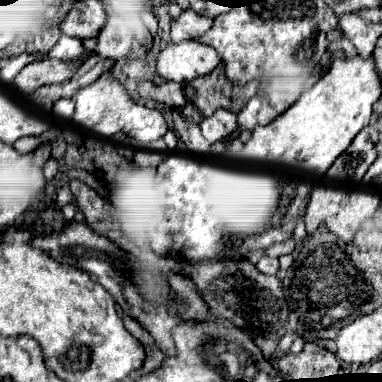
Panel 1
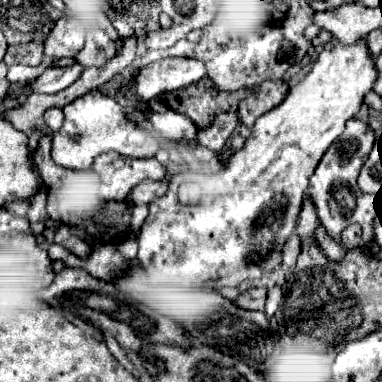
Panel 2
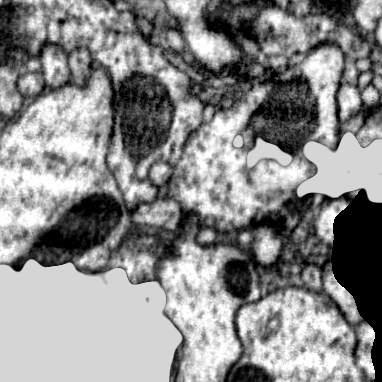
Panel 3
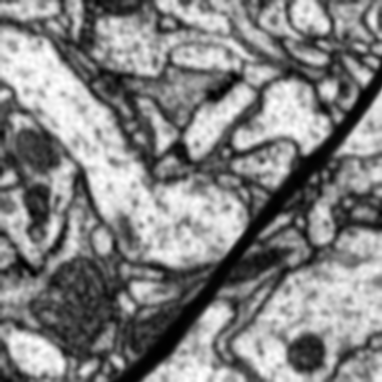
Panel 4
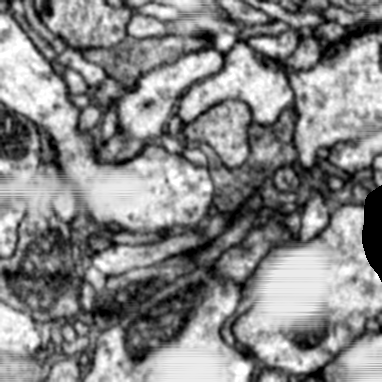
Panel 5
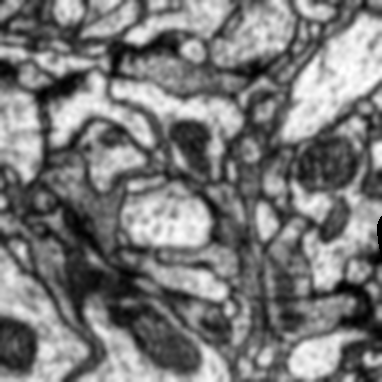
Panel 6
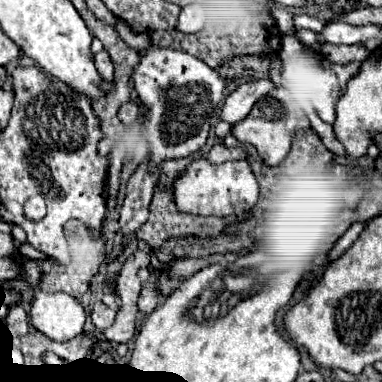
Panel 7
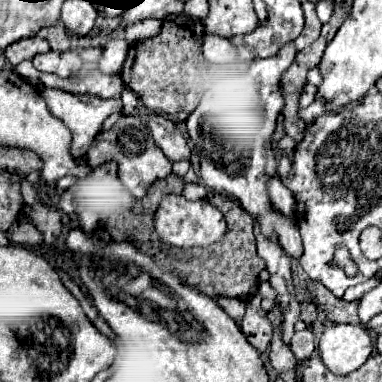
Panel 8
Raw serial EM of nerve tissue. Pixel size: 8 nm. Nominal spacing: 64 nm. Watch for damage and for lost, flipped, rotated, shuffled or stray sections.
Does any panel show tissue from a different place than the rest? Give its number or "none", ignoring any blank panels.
3

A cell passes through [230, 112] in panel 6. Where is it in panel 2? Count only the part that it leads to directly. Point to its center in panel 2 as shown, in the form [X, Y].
[175, 127]

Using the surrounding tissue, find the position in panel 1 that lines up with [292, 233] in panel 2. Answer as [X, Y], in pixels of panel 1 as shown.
[306, 192]

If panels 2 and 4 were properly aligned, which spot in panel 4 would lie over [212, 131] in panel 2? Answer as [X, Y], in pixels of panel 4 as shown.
[172, 122]

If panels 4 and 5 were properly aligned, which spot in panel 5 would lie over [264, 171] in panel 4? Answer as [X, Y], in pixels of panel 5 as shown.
[218, 131]

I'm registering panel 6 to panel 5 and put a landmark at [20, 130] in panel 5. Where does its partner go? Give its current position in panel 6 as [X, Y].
[312, 157]

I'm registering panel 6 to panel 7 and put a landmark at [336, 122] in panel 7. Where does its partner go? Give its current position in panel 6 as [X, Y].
[46, 147]

